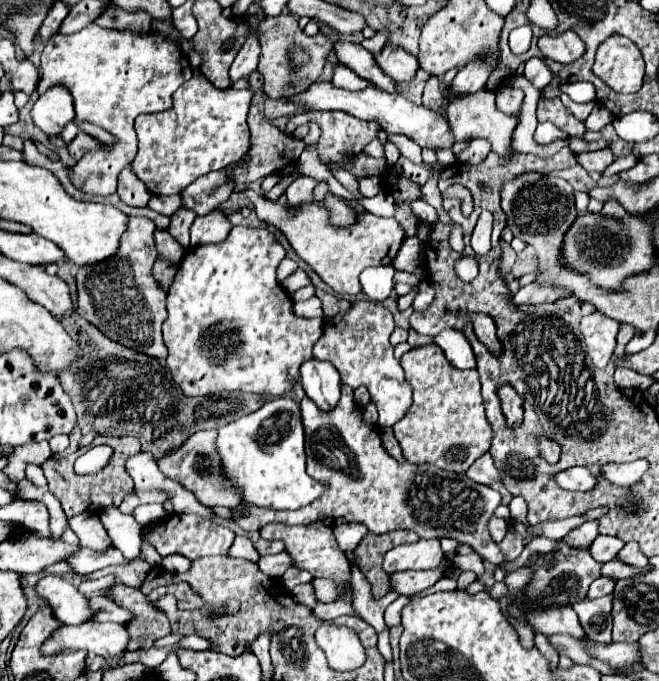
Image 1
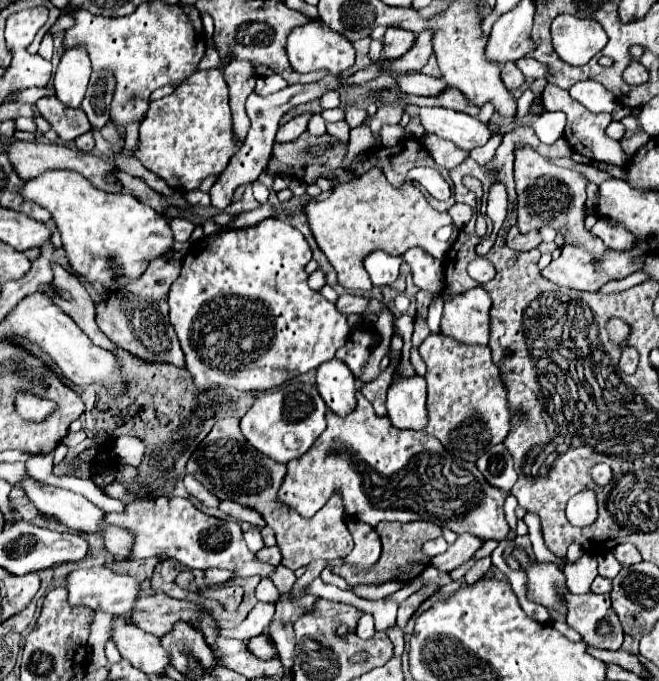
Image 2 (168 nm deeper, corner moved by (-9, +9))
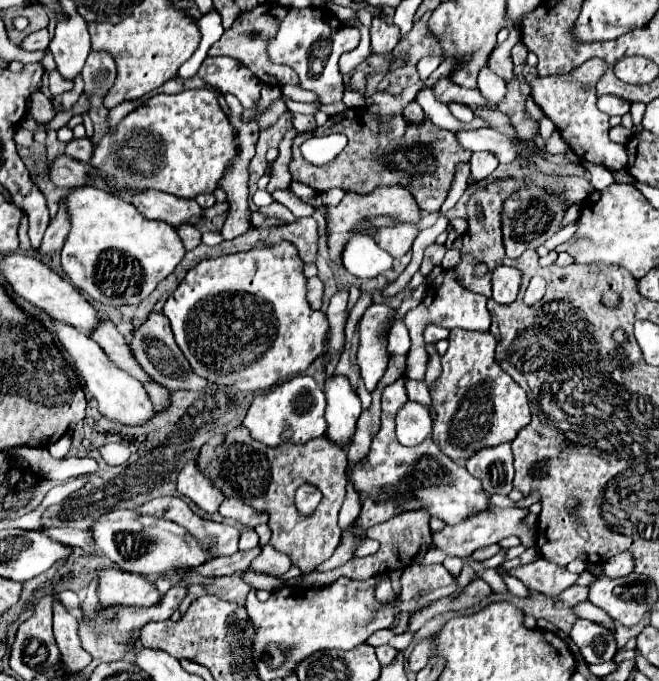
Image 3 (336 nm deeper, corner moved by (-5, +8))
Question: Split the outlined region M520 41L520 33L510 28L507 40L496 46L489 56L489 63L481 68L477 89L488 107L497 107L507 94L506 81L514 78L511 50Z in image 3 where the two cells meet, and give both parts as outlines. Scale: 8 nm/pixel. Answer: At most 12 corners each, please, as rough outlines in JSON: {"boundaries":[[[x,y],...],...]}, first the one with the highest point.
{"boundaries":[[[510,28],[496,46],[488,66],[503,81],[514,78],[511,50],[520,33]],[[486,65],[477,89],[488,107],[497,107],[507,94],[506,81]]]}

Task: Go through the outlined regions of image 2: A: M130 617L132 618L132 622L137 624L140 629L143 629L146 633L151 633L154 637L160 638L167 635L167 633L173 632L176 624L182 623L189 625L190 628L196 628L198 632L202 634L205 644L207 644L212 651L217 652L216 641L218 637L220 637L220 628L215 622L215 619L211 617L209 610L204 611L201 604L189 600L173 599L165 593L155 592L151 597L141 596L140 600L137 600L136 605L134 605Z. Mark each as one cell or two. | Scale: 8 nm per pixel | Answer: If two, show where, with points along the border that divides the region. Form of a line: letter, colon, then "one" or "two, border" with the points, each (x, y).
A: one

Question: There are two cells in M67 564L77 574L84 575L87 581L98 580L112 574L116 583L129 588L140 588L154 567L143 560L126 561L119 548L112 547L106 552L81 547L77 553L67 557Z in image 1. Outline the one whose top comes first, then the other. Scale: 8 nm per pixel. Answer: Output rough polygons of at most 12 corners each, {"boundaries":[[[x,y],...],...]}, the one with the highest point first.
{"boundaries":[[[81,547],[67,564],[81,575],[124,564],[116,547],[106,552]],[[143,560],[126,561],[84,575],[87,581],[112,574],[116,583],[140,588],[154,569]]]}

